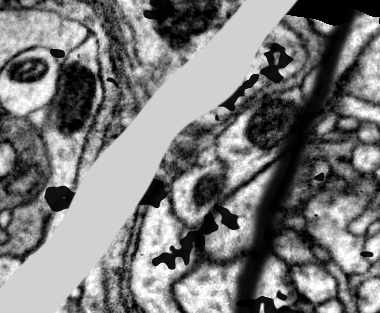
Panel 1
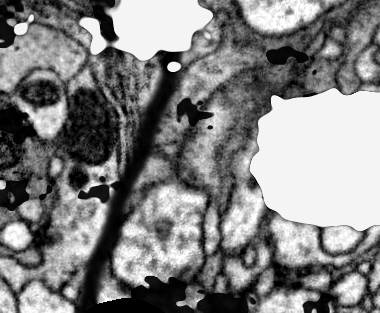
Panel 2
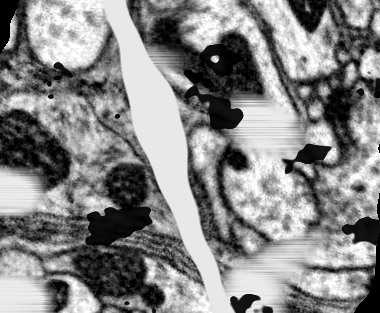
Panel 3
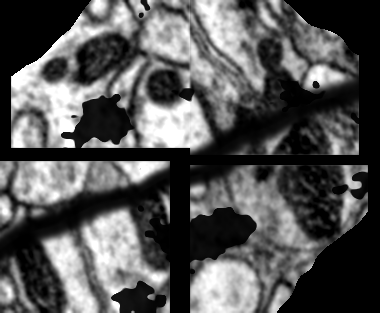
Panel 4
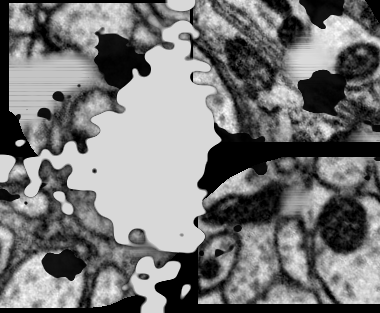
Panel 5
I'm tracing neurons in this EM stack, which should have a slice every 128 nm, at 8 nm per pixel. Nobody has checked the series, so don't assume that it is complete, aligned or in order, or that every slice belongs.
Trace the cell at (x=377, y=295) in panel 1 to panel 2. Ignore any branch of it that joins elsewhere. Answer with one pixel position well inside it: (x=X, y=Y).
(x=352, y=289)

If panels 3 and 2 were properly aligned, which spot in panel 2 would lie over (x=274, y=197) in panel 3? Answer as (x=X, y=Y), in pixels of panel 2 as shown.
(x=154, y=233)

